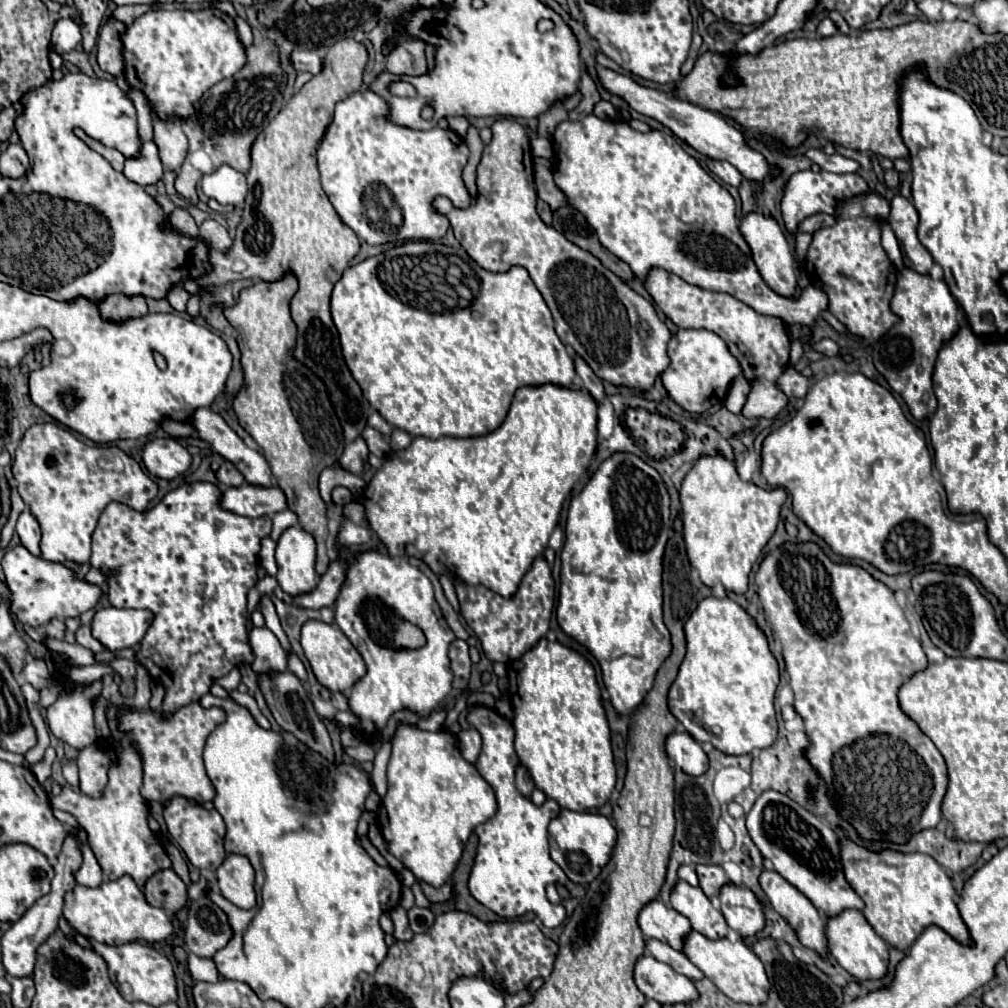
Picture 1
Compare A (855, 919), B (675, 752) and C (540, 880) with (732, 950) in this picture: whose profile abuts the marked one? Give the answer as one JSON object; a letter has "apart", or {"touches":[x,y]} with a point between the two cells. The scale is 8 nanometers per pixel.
{"A":"apart","B":"apart","C":"apart"}

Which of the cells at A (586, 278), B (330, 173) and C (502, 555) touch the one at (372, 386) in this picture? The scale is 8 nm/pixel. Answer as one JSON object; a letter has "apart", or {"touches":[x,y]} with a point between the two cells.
{"A":{"touches":[532,282]},"B":{"touches":[416,240]},"C":{"touches":[505,416]}}

